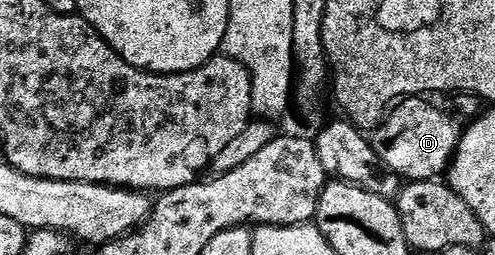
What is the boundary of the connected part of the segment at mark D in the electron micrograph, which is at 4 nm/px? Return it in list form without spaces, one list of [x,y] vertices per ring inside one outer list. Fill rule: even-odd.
[[[425,96],[408,97],[387,112],[386,120],[373,130],[372,144],[379,162],[389,172],[398,174],[407,182],[432,181],[449,170],[458,140],[464,129],[457,125],[442,109],[433,105]]]

